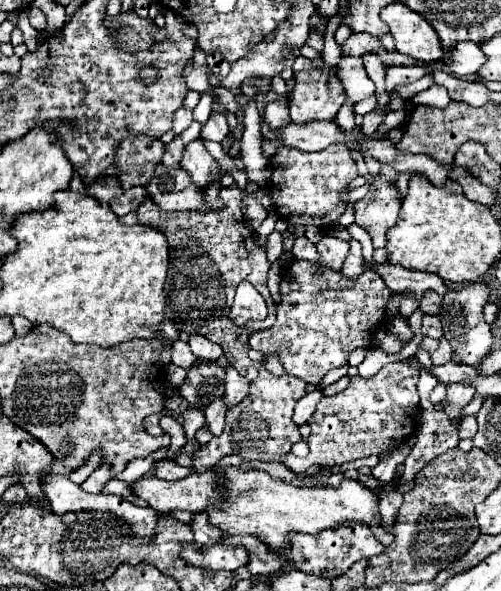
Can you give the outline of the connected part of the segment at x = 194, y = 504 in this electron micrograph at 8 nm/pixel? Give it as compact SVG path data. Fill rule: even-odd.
M191 473L189 477L179 481L163 481L143 475L137 481L129 483L129 487L155 511L169 513L175 509L185 509L199 513L201 509L205 509L205 501L213 497L213 475L217 473Z

